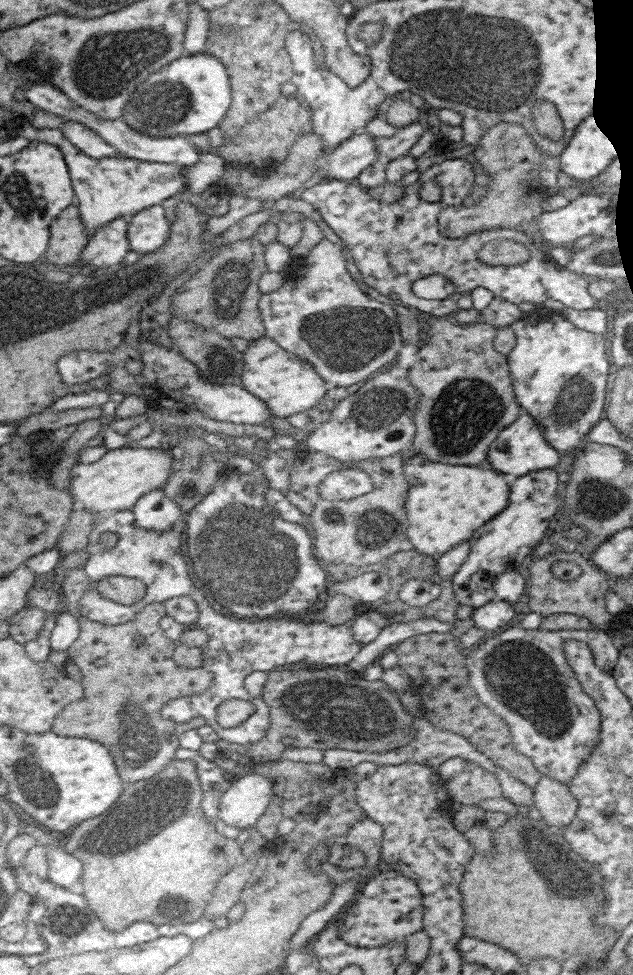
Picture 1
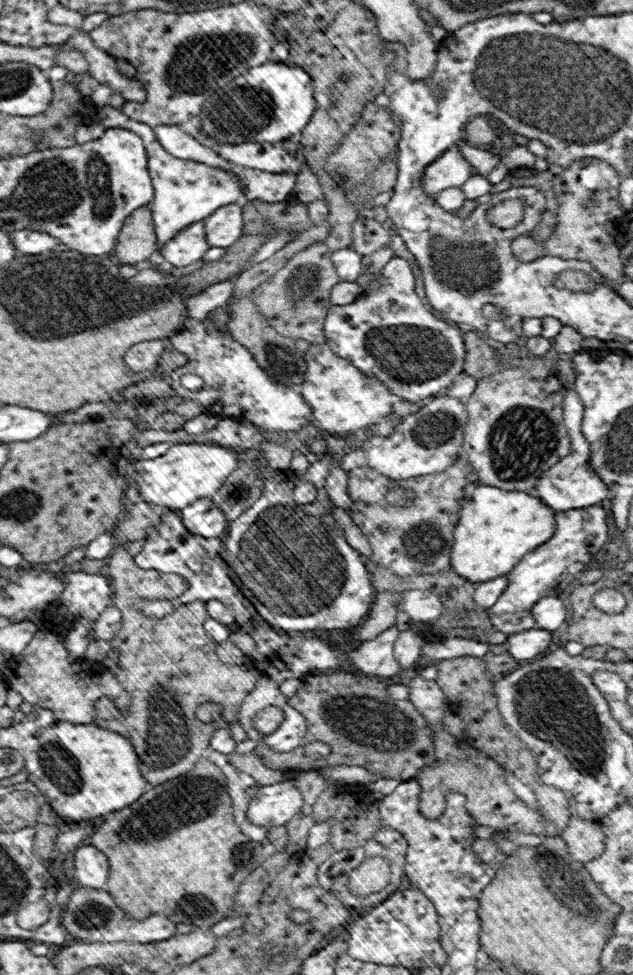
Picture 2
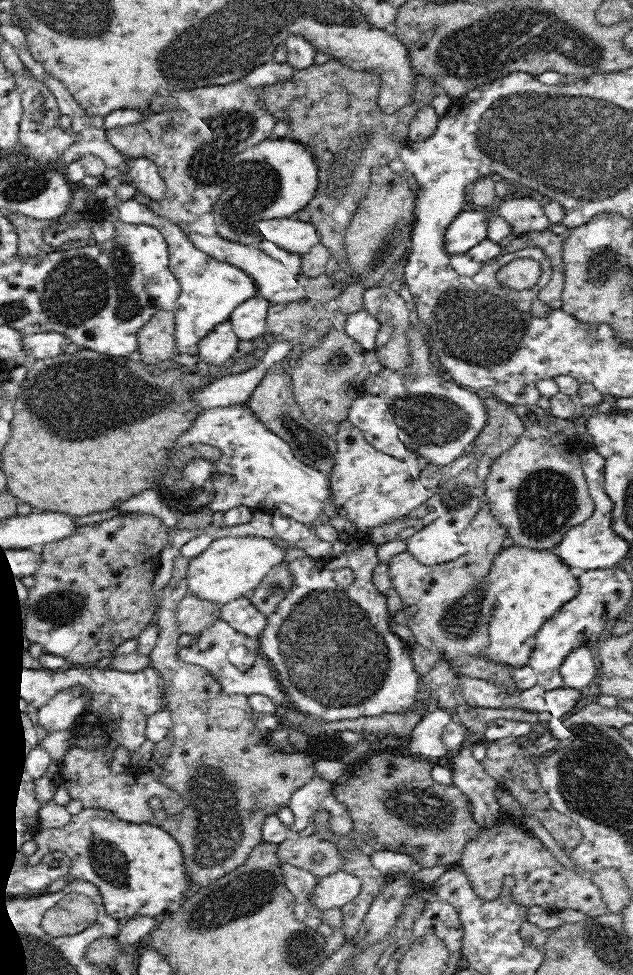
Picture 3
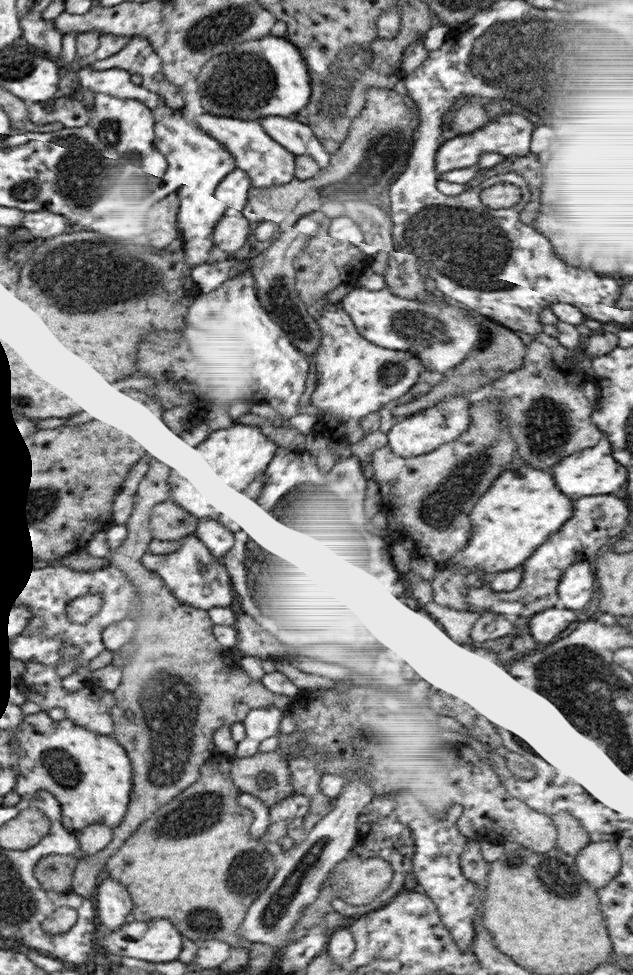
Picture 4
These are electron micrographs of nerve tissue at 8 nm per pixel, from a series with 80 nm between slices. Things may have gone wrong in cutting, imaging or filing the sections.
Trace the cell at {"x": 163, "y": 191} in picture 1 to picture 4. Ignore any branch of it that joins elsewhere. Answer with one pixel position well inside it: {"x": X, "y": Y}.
{"x": 196, "y": 164}

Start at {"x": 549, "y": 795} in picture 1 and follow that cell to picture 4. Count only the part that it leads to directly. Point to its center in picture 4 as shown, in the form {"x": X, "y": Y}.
{"x": 598, "y": 863}

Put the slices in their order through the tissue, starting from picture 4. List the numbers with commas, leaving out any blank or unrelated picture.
4, 3, 2, 1

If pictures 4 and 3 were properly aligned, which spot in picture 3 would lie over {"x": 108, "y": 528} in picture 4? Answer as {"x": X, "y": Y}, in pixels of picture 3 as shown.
{"x": 143, "y": 624}

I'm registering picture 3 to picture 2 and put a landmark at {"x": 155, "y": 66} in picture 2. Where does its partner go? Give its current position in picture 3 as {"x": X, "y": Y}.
{"x": 172, "y": 163}

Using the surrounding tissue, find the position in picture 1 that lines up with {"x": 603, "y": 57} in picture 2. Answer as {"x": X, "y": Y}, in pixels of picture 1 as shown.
{"x": 514, "y": 25}

